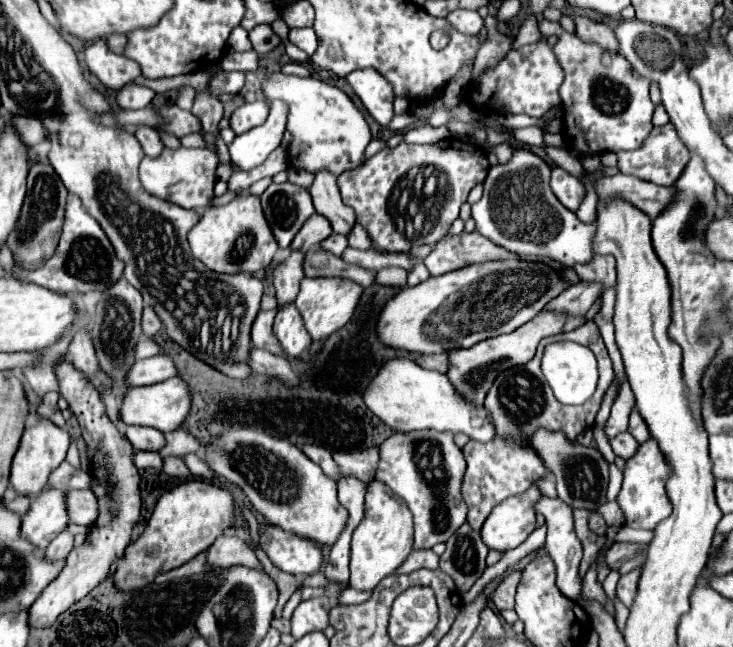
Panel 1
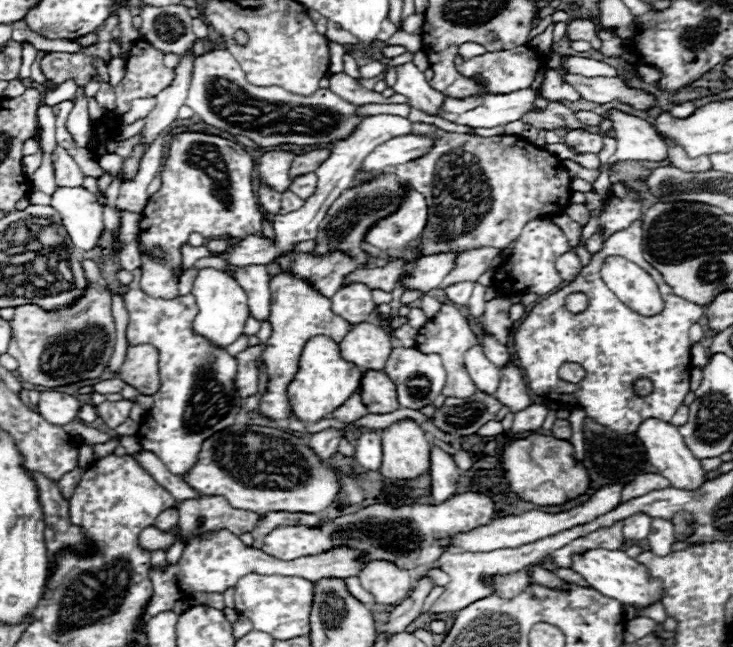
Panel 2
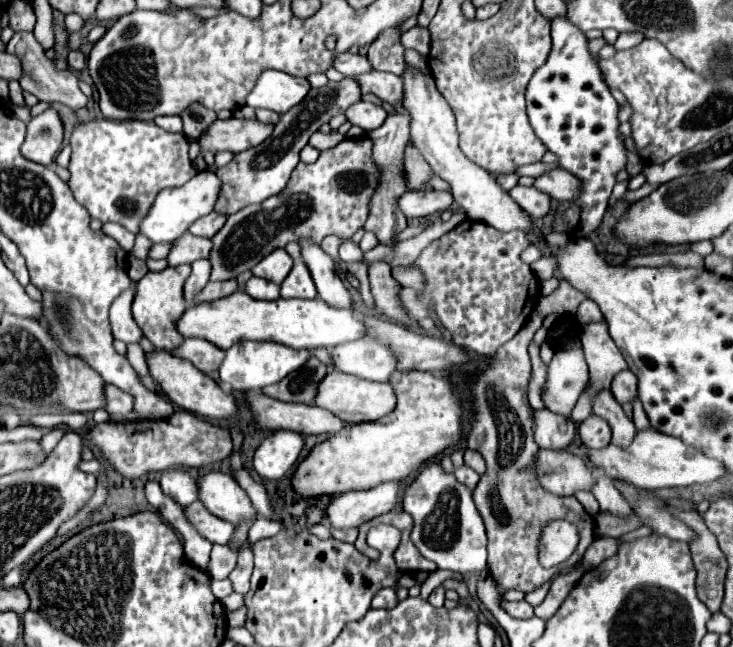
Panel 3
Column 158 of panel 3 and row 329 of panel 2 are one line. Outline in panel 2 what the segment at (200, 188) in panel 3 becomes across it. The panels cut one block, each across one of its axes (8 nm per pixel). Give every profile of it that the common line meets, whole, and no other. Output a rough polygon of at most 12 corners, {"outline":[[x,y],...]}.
{"outline":[[202,268],[192,286],[194,332],[220,348],[242,334],[246,292]]}

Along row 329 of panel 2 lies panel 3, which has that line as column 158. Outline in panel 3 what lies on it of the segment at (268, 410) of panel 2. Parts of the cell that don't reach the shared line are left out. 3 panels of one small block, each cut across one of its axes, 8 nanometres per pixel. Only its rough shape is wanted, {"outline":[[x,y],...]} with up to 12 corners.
{"outline":[[190,266],[148,272],[132,318],[156,350],[182,342],[174,326]]}

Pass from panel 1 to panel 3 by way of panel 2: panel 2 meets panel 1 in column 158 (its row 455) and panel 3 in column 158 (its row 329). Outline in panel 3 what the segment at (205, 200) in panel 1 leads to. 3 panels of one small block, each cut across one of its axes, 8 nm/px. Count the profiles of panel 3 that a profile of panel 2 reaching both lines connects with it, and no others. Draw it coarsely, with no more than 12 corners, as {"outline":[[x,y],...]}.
{"outline":[[154,122],[74,128],[68,186],[138,232],[156,194],[194,174],[188,138]]}

